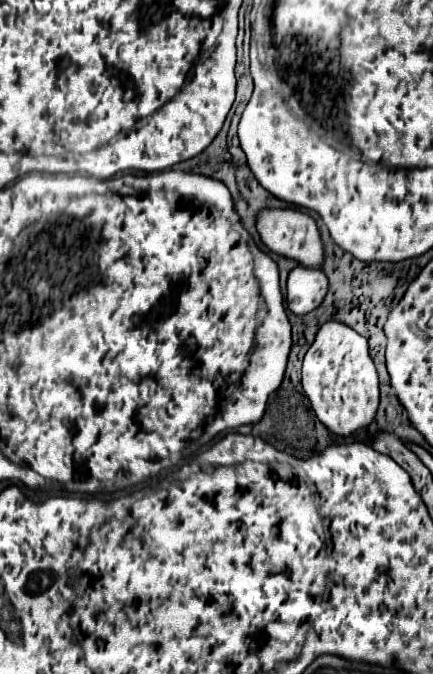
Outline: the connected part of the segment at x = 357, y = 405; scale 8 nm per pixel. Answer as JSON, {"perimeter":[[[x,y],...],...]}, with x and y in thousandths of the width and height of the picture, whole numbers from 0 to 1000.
{"perimeter":[[[769,475],[751,478],[751,484],[741,484],[741,490],[727,499],[727,507],[718,510],[718,516],[700,531],[700,579],[732,620],[769,644],[801,650],[824,638],[848,635],[866,623],[875,605],[875,558],[871,558],[866,537],[852,528],[848,504],[834,496],[824,496],[811,484],[797,484],[792,478],[769,478]]]}

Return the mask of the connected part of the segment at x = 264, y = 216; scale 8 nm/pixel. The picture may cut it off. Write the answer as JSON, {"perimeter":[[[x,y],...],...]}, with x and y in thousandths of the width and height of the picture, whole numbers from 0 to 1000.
{"perimeter":[[[663,309],[663,312],[603,312],[594,320],[594,341],[603,347],[607,362],[617,362],[621,371],[630,371],[635,377],[672,383],[695,395],[741,398],[741,389],[751,380],[746,359],[741,359],[737,338],[714,318],[704,318],[695,312],[672,312],[672,309]]]}

